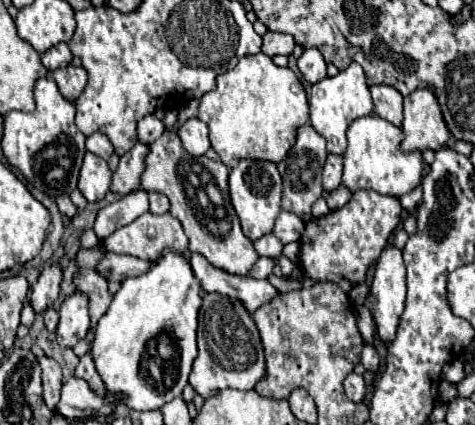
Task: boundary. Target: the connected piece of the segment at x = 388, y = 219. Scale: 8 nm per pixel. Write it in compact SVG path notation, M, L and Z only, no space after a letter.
M376 190L354 192L350 202L340 210L306 222L306 230L300 238L300 266L304 274L320 282L348 278L354 284L362 284L366 280L366 270L380 258L390 234L400 224L400 214L402 206L394 196L384 196Z

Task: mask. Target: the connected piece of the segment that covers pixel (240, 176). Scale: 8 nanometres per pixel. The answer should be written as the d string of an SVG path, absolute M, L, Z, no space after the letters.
M240 160L238 166L230 170L230 198L240 218L242 230L250 240L256 240L268 232L272 232L274 222L280 214L280 194L282 194L282 178L278 174L276 164L262 160Z

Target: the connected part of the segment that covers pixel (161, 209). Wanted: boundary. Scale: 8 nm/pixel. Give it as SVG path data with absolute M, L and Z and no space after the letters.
M150 192L150 212L152 214L164 214L164 212L168 212L168 208L170 208L170 202L164 194Z

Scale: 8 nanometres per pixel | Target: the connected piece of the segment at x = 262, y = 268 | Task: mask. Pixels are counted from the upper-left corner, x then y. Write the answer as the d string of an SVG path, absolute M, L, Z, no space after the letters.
M260 258L252 268L250 268L250 274L252 278L268 278L272 274L272 266L274 262L270 258Z

